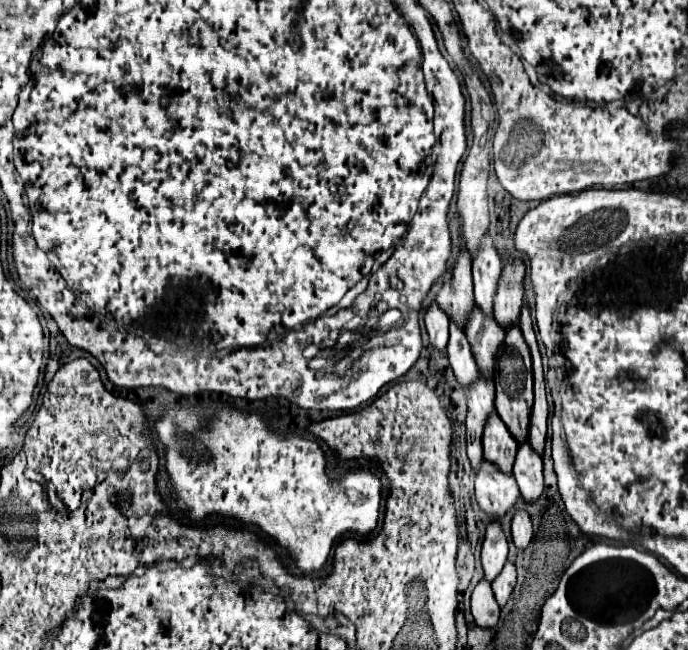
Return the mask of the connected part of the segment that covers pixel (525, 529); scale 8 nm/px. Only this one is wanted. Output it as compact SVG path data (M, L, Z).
M515 509L513 519L511 519L511 535L513 535L513 543L521 549L525 549L529 545L529 541L533 539L531 517L525 509Z

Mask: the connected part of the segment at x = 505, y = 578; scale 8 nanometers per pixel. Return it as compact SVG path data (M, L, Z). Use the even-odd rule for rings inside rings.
M507 561L505 567L503 567L503 571L501 571L501 575L497 575L497 579L491 583L495 599L497 599L497 603L501 607L507 603L513 587L515 587L515 577L517 577L515 575L515 565L511 561Z

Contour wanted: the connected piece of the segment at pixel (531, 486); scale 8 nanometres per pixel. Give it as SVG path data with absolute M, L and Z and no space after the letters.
M519 443L513 475L517 479L519 491L527 503L535 503L543 491L543 463L537 451L533 451L531 443Z

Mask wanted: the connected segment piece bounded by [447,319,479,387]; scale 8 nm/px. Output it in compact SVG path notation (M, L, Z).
M449 323L449 343L447 343L447 357L451 361L451 369L455 373L455 377L459 379L459 383L463 387L467 387L469 383L473 383L479 375L479 367L473 359L473 349L469 347L469 339L465 335L465 331L461 327L457 327L457 323Z

